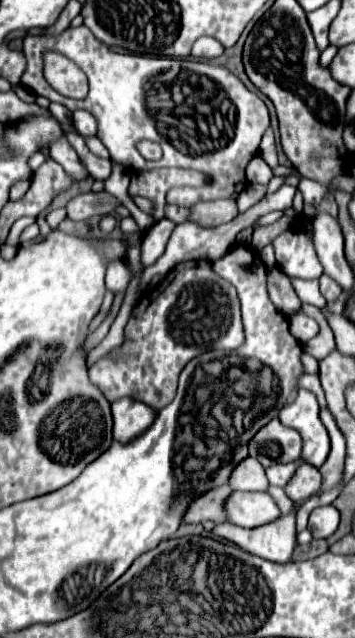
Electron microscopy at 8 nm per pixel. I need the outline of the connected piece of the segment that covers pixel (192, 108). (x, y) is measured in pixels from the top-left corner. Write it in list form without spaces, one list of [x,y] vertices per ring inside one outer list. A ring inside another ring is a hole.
[[[84,25],[76,29],[66,29],[62,35],[46,37],[46,35],[26,35],[24,37],[24,55],[26,55],[26,71],[22,73],[20,83],[32,89],[36,95],[44,95],[54,103],[60,103],[74,109],[88,109],[96,121],[98,121],[98,139],[106,145],[110,151],[112,161],[120,163],[128,171],[150,171],[158,167],[180,167],[180,169],[196,169],[210,177],[208,185],[202,187],[174,187],[166,193],[166,201],[182,207],[192,207],[200,201],[212,201],[212,199],[230,199],[234,195],[240,195],[248,183],[246,179],[246,165],[256,155],[260,139],[270,125],[268,107],[264,101],[248,91],[248,87],[226,67],[210,63],[210,61],[192,61],[192,59],[172,59],[172,57],[144,57],[144,55],[128,55],[128,53],[114,53],[104,43],[100,43]],[[56,51],[74,61],[88,77],[90,91],[88,95],[80,99],[70,99],[60,93],[56,93],[50,83],[44,79],[44,53]],[[148,139],[160,143],[164,155],[158,161],[146,161],[140,151],[136,149],[136,143]]]

